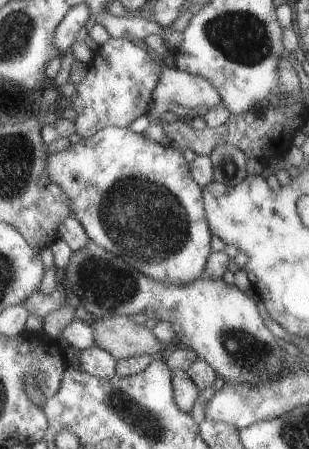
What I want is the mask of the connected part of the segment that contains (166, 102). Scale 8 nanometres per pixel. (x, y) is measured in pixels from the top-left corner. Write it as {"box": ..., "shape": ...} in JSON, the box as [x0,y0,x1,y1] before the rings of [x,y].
{"box":[147,63,223,122],"shape":[[[163,63],[162,75],[153,91],[147,116],[151,122],[159,122],[161,115],[171,111],[174,105],[192,110],[202,105],[215,107],[221,101],[223,97],[217,86],[205,77],[171,69]]]}

